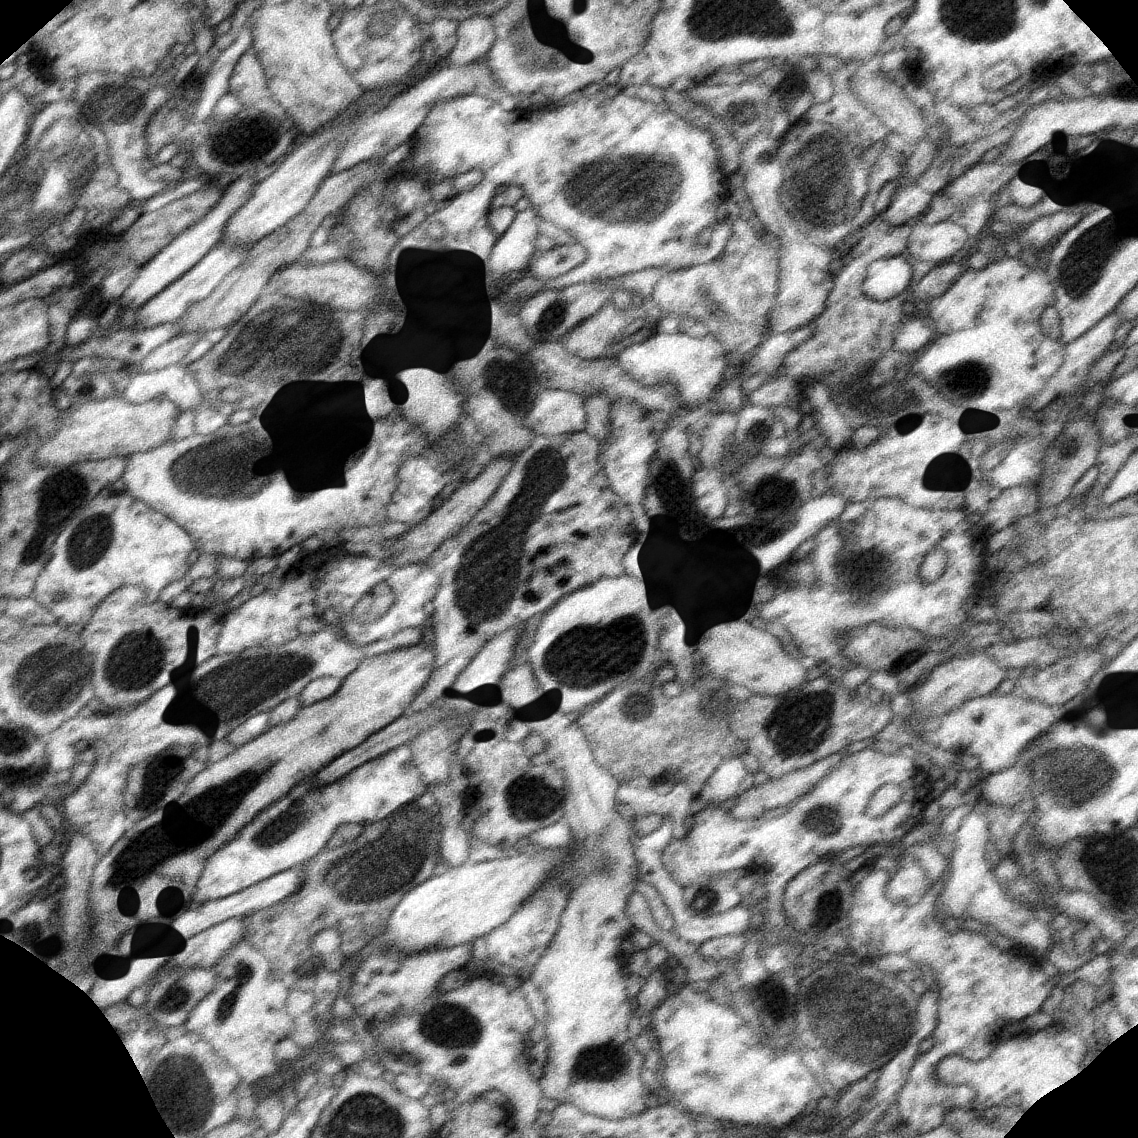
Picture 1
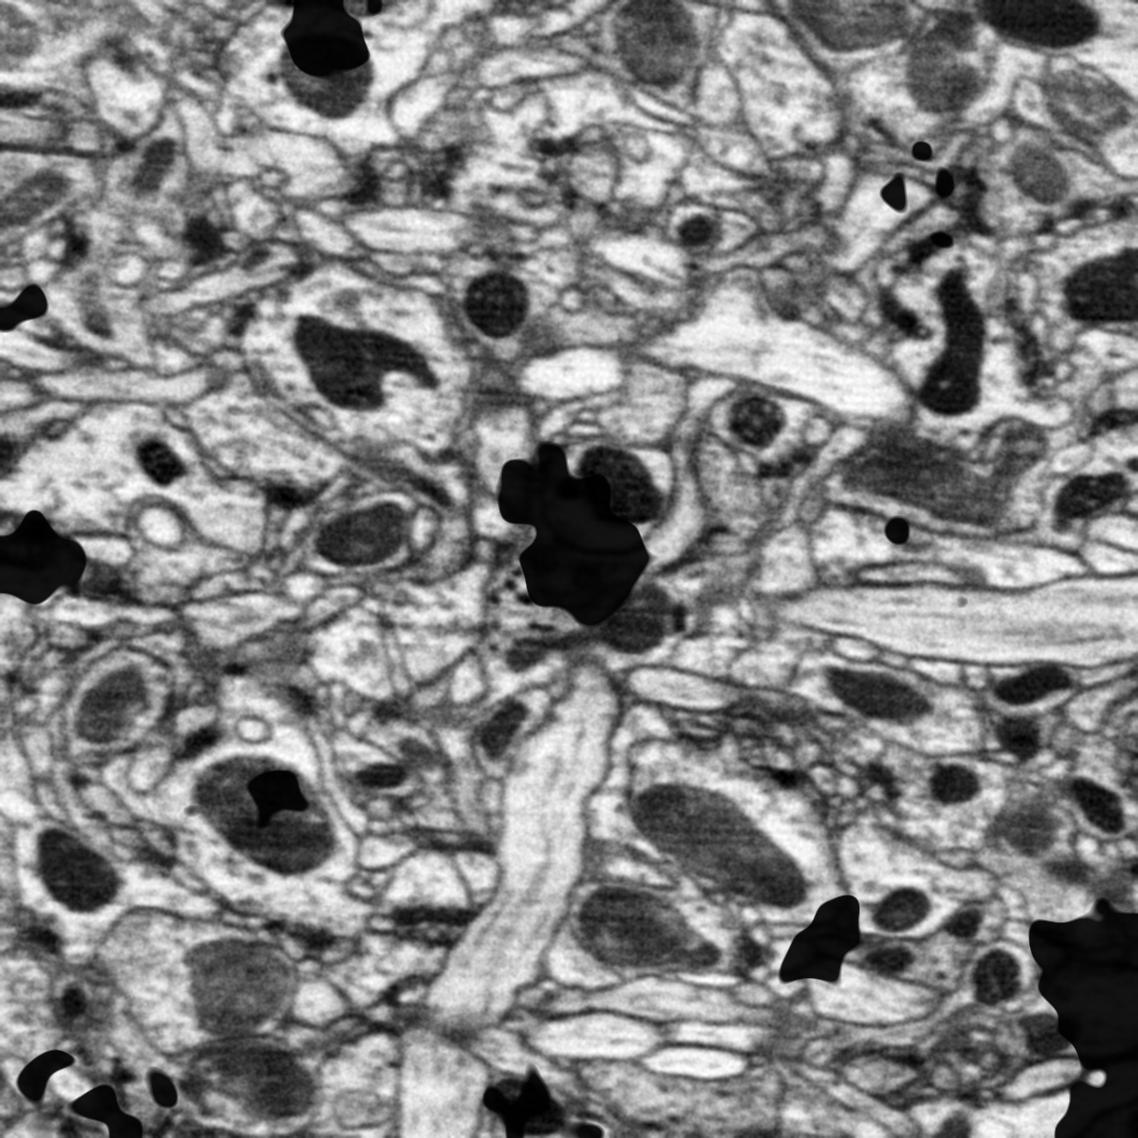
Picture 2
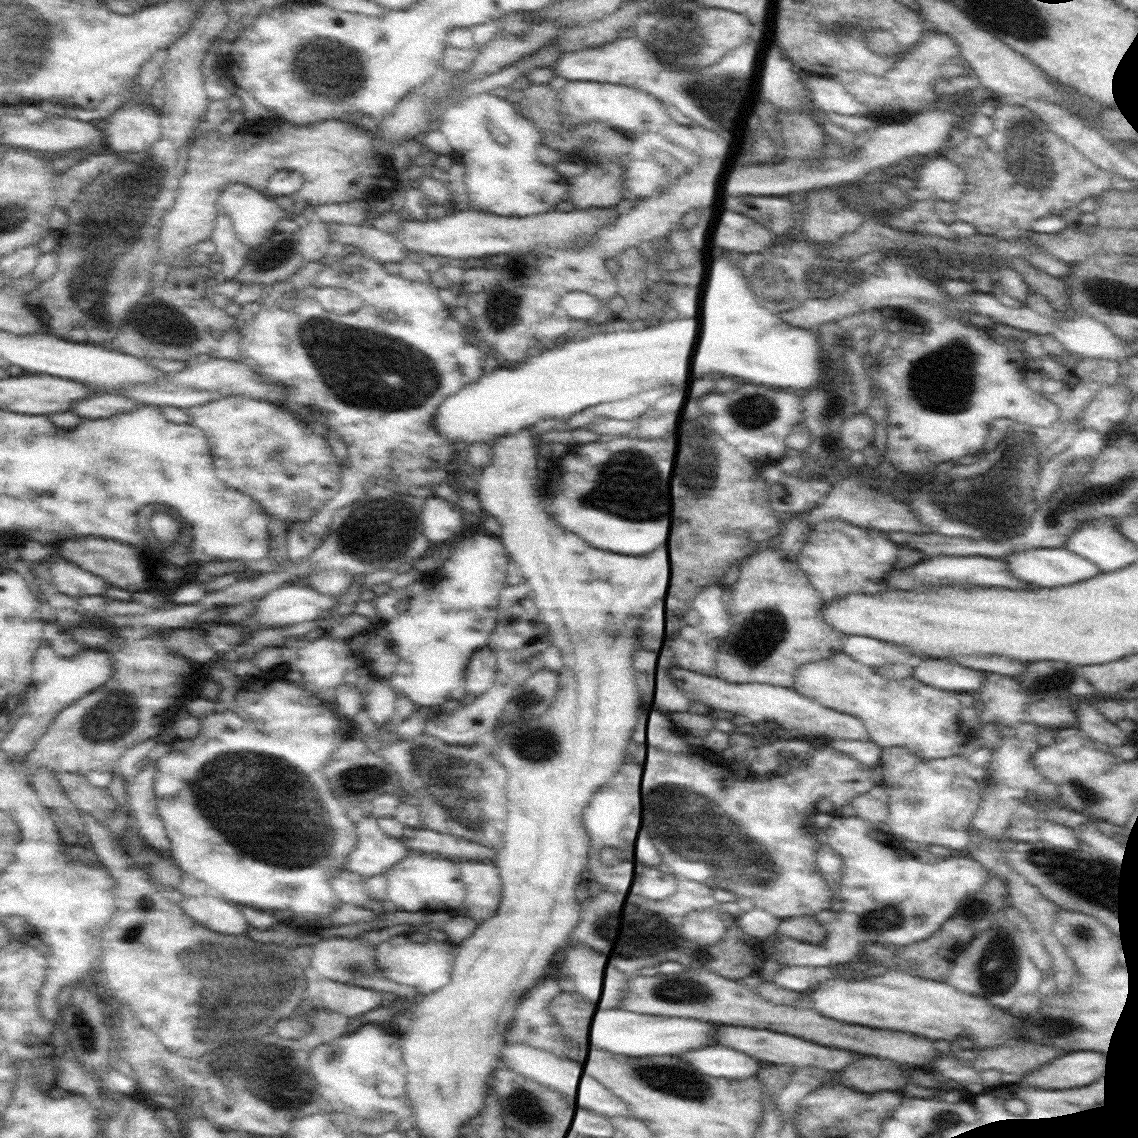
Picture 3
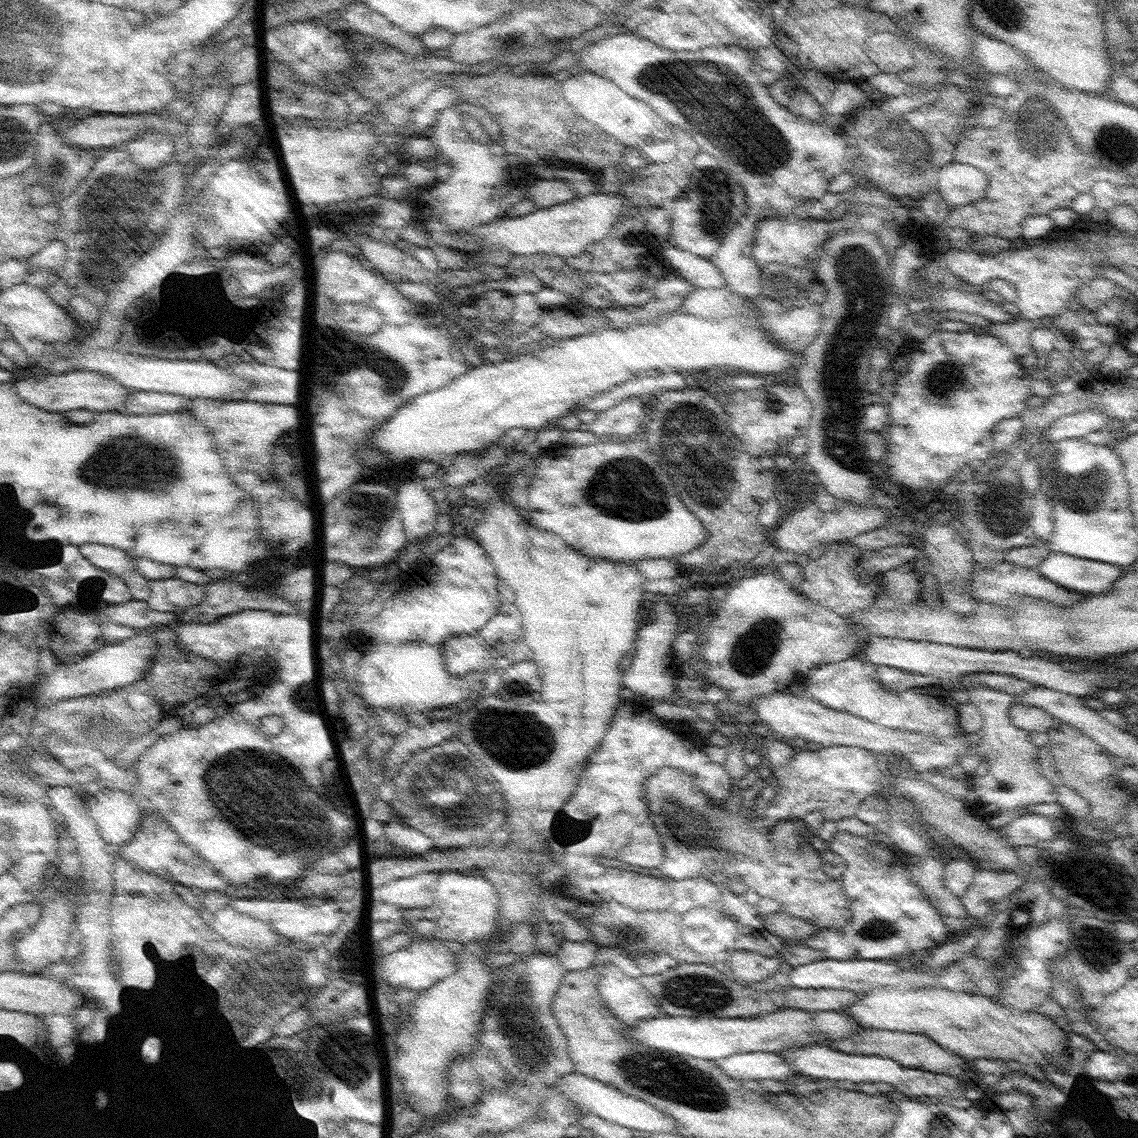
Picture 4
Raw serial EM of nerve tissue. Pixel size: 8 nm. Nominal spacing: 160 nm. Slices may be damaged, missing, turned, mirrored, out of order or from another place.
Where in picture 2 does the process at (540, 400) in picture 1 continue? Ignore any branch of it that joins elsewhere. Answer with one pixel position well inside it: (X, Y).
(468, 685)

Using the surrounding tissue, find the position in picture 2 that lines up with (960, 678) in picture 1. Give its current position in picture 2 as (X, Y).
(348, 228)

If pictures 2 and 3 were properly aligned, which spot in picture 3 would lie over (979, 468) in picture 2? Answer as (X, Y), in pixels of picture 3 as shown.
(973, 467)

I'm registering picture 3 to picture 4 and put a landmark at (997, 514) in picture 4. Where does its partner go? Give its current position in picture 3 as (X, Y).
(993, 513)

